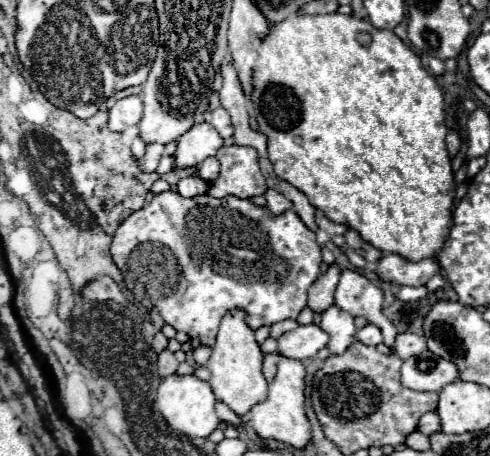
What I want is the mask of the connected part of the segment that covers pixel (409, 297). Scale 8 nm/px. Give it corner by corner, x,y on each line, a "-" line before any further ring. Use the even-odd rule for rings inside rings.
400,287
398,289
398,293
396,293
396,297
400,299
400,301
418,301
418,299
422,299
422,297
426,297
428,295
428,291
426,291
426,287

